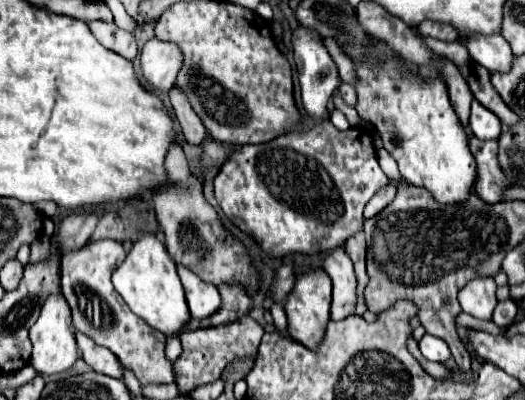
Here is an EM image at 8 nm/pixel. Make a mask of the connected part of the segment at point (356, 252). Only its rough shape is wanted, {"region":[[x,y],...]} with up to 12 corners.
{"region":[[355,233],[345,243],[345,253],[357,273],[357,315],[367,311],[363,289],[367,287],[365,271],[365,235]]}

